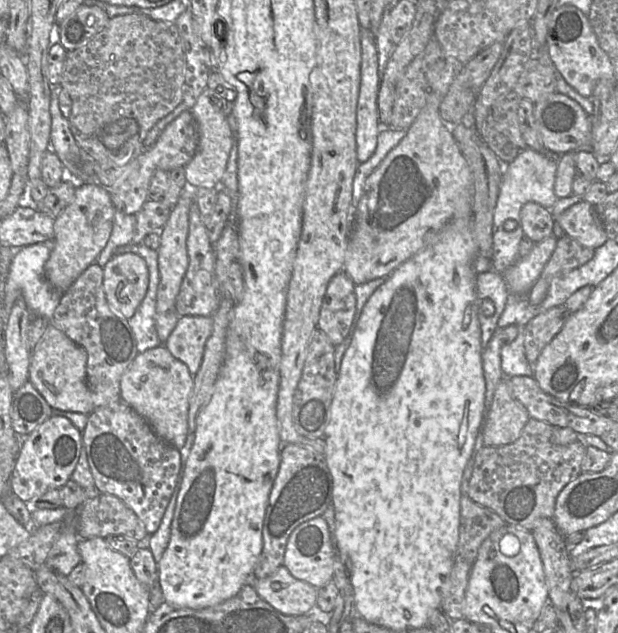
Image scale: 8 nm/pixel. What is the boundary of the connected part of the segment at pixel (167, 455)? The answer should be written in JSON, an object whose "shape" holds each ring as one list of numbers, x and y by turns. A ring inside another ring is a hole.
{"shape":[[122,399,109,401,88,414,87,424,82,431,82,443,96,489,120,499,137,515,149,534,155,533,180,479,185,462,180,449,158,437,148,422]]}

